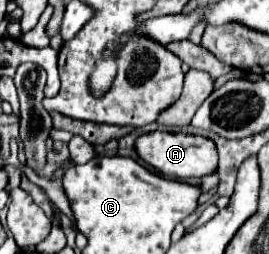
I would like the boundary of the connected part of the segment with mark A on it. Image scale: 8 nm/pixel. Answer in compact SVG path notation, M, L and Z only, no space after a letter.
M149 132L149 134L143 134L135 142L135 150L147 164L151 164L163 176L177 178L177 180L203 178L205 174L211 174L217 168L217 160L219 160L215 142L211 138L195 136L195 134L181 134L181 132Z

